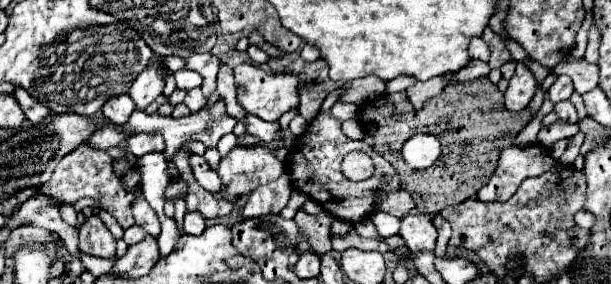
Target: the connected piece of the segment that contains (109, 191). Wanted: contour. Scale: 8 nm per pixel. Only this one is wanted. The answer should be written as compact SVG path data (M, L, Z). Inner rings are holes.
M86 141L82 145L78 145L72 151L72 155L66 155L58 163L58 167L54 169L50 181L44 183L44 187L40 187L38 193L50 195L56 205L62 205L62 203L74 205L82 197L92 197L92 199L100 201L102 209L106 209L120 223L122 229L128 229L128 227L134 225L132 211L130 211L130 203L134 201L134 193L132 191L126 191L122 187L120 177L114 175L114 171L112 171L112 157L106 151L88 147Z

